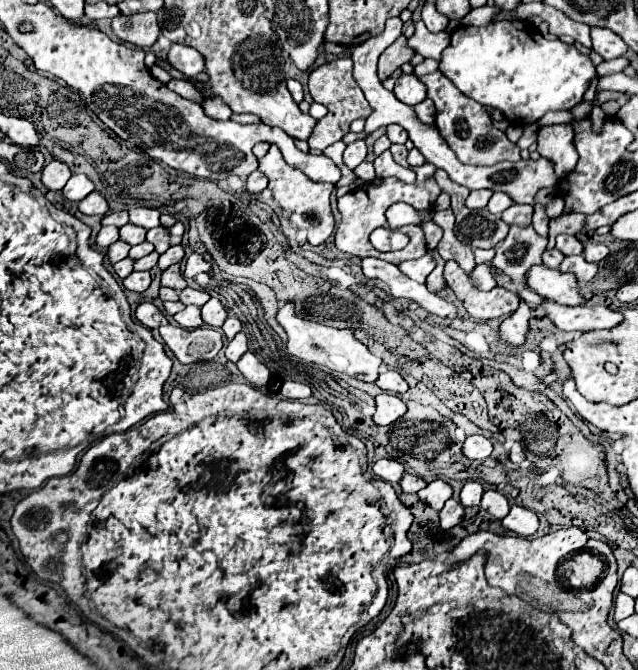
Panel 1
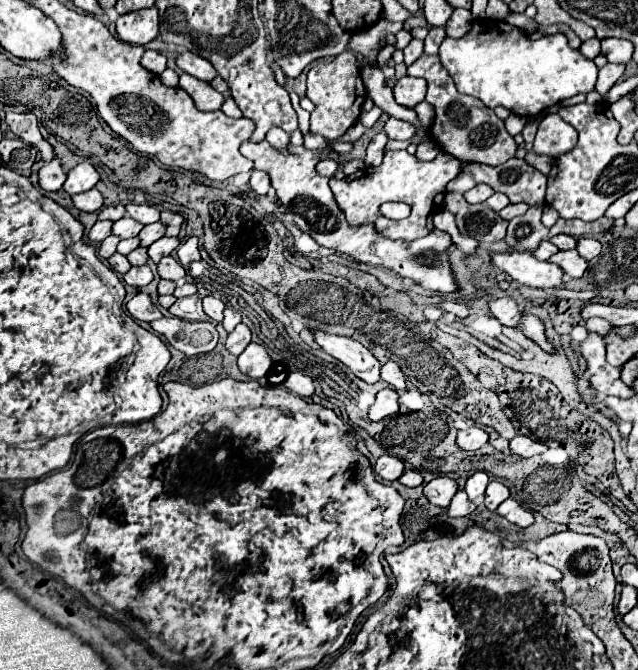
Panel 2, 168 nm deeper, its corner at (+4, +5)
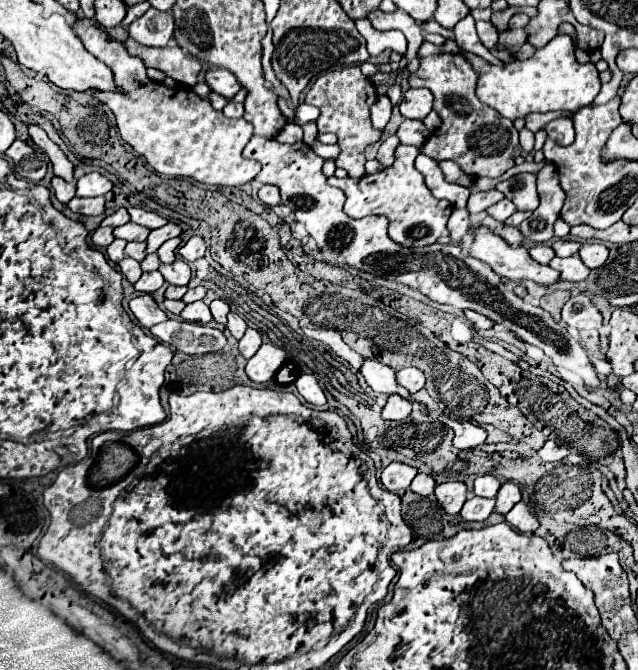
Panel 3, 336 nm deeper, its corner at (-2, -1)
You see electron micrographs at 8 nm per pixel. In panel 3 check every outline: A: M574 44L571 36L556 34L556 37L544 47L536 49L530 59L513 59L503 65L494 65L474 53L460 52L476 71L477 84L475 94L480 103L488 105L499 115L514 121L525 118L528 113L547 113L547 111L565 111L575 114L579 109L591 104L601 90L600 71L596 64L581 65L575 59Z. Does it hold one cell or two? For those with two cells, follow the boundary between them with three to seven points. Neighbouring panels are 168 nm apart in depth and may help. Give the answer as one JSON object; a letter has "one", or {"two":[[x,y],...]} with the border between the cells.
{"A":"one"}

